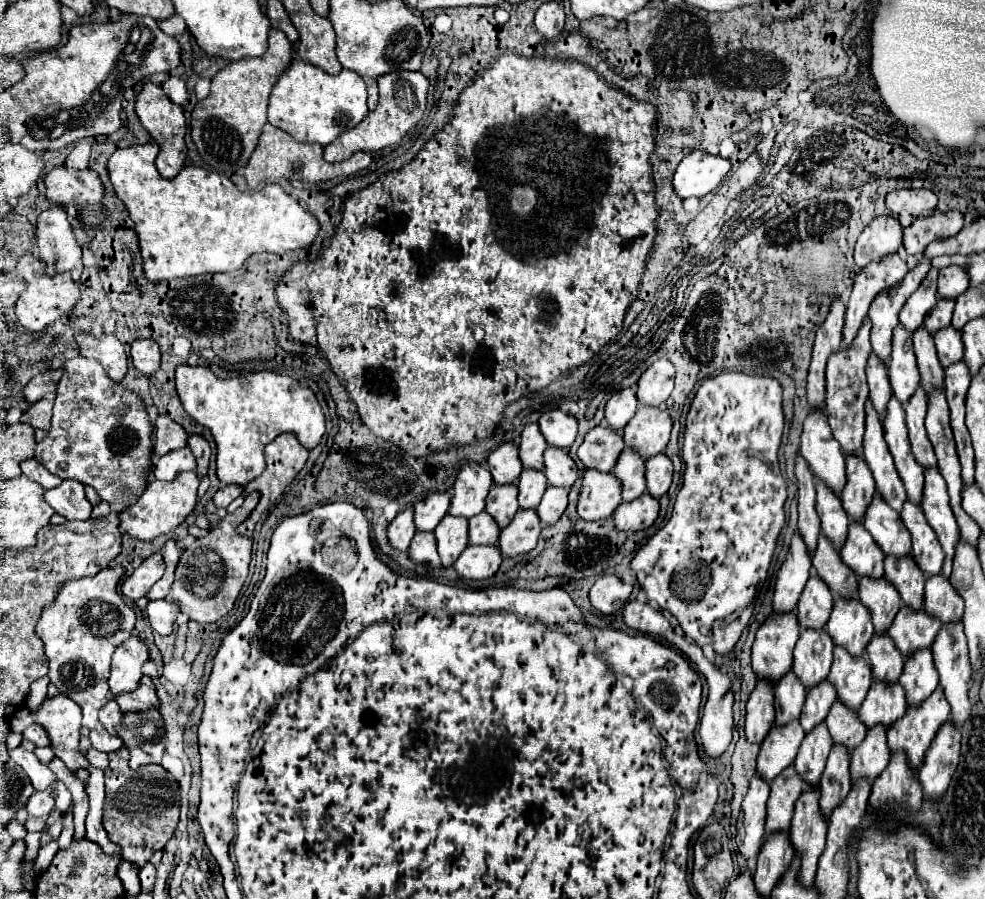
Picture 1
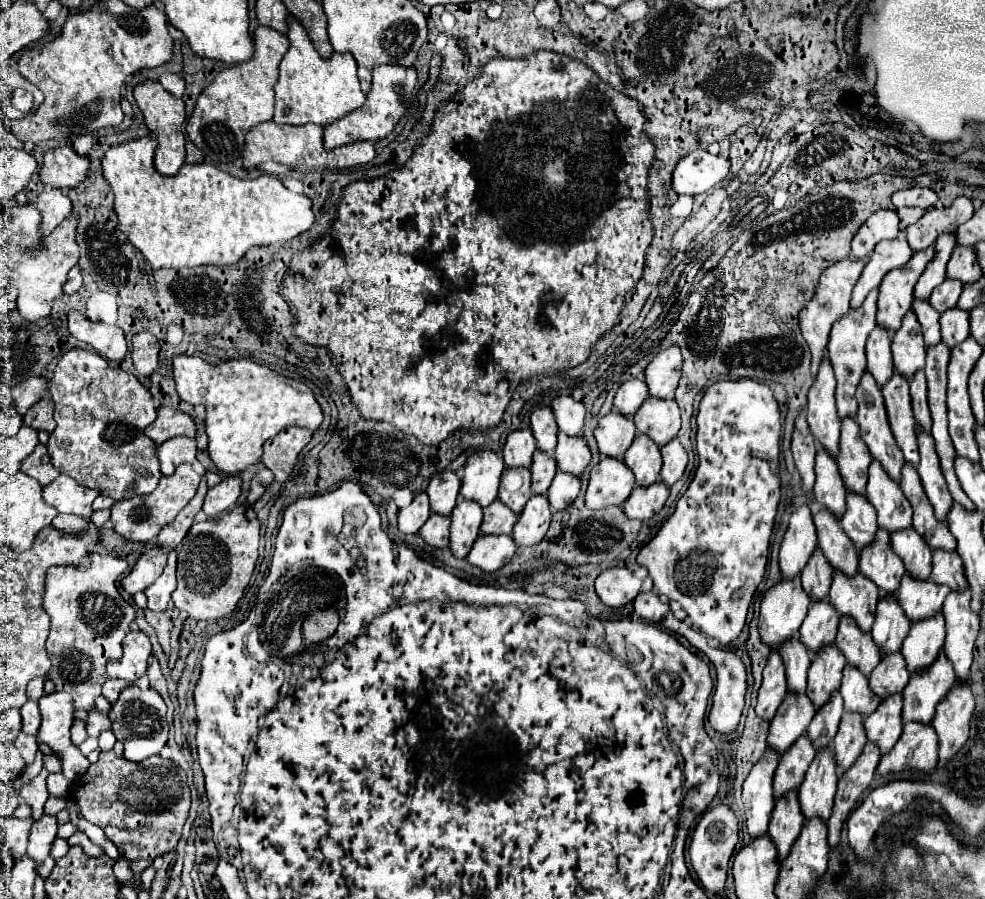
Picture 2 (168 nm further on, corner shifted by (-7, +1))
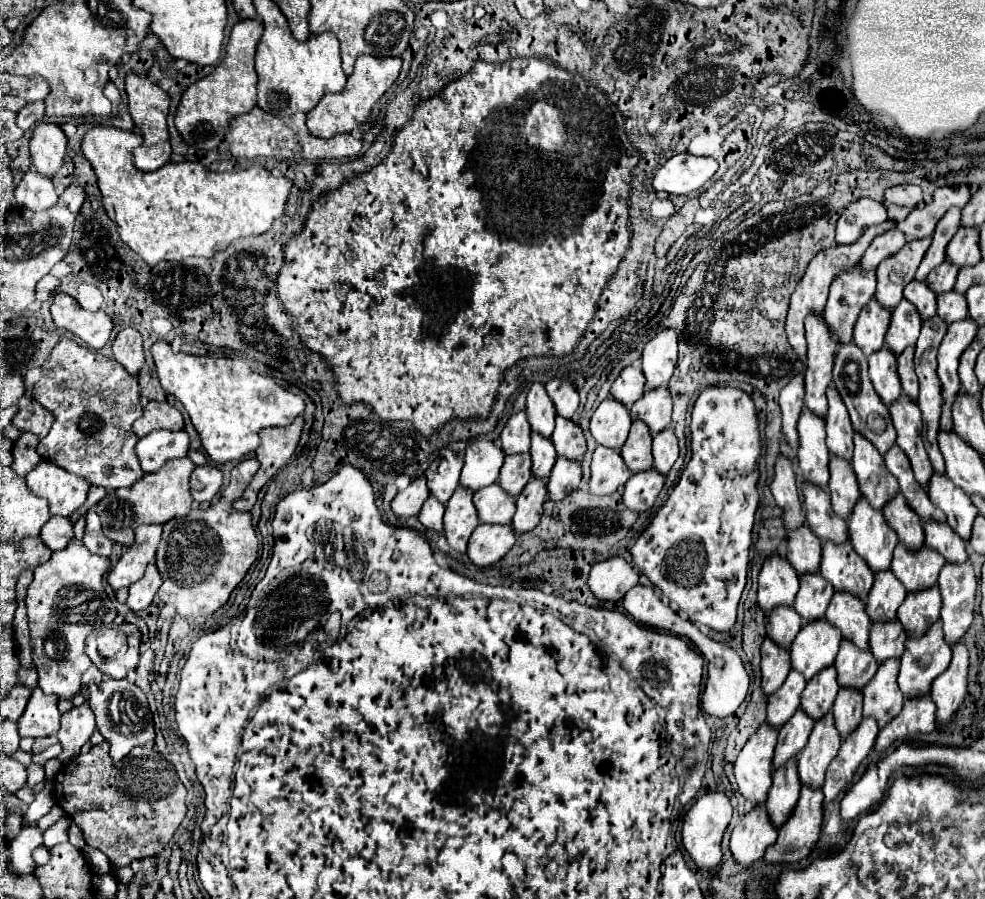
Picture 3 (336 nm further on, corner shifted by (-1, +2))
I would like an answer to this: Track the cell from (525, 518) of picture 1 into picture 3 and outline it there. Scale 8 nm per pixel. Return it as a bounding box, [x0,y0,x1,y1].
[512,478,546,534]

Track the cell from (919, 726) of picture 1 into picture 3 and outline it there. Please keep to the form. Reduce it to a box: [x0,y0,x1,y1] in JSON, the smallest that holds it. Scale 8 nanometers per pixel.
[898,620,952,696]

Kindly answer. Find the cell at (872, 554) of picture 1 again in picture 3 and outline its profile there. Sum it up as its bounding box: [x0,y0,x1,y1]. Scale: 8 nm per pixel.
[828,456,860,520]

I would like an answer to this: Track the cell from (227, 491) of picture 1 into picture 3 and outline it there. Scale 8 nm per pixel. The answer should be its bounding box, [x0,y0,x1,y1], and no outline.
[190,464,222,502]

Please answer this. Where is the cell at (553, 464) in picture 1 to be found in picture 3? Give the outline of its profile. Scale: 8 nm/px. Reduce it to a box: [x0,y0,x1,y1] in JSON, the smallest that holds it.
[552,416,586,460]

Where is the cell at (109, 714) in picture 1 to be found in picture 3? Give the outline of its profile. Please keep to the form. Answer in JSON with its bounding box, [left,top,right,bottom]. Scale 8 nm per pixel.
[56,702,96,764]

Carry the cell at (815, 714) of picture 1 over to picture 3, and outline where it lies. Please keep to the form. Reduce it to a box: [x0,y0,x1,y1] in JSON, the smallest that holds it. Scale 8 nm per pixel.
[792,618,840,680]

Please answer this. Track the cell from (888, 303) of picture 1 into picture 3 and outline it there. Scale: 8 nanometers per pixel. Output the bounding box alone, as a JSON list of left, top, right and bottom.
[876,238,932,310]

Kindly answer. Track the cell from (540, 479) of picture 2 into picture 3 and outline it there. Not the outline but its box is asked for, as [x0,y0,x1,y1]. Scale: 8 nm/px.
[532,432,556,478]

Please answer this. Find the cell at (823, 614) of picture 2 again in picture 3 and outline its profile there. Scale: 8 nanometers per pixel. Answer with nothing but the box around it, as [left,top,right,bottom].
[794,572,832,622]

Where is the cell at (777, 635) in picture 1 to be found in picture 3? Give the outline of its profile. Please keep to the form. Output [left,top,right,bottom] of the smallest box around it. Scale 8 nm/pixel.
[758,554,798,612]

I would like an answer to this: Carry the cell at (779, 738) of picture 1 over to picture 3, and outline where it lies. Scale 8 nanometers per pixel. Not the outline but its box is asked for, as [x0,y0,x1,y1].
[768,670,806,728]

